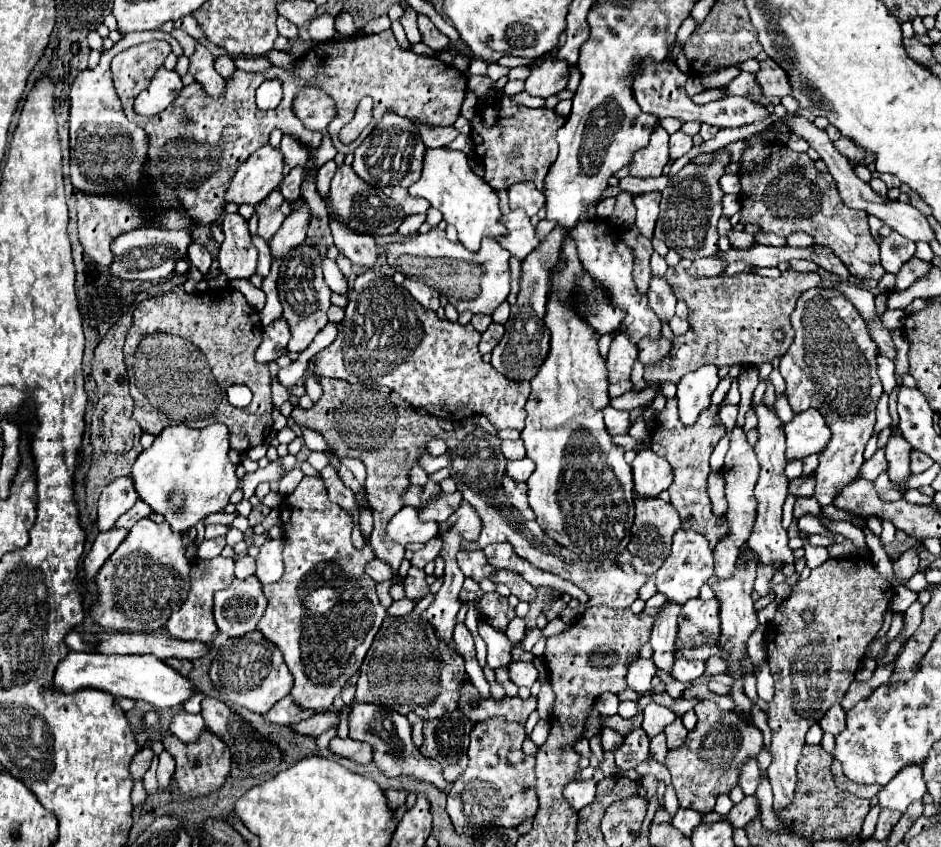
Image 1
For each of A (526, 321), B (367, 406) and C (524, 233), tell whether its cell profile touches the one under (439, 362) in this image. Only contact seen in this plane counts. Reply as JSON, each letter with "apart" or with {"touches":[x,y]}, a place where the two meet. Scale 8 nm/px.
{"A":{"touches":[505,376]},"B":{"touches":[373,386]},"C":"apart"}

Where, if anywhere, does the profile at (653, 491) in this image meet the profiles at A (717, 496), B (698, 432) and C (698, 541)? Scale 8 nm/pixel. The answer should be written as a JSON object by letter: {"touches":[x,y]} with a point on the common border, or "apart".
{"A":"apart","B":{"touches":[666,460]},"C":"apart"}

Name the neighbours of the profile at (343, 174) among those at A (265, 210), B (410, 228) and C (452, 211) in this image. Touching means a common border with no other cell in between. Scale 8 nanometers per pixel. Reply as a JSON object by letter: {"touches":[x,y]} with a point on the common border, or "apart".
{"A":"apart","B":{"touches":[401,224]},"C":"apart"}

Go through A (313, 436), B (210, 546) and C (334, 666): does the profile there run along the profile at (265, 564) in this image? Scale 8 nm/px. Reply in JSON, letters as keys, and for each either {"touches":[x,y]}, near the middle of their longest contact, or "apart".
{"A":"apart","B":"apart","C":{"touches":[283,566]}}

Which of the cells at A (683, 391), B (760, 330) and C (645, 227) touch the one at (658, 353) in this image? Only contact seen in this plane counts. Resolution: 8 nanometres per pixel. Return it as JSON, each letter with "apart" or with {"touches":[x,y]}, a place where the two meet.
{"A":"apart","B":{"touches":[663,358]},"C":"apart"}

